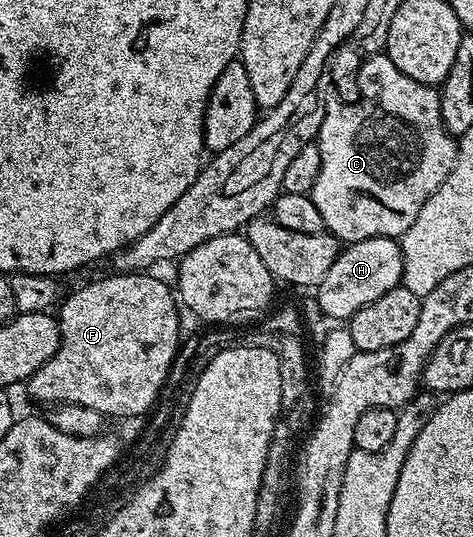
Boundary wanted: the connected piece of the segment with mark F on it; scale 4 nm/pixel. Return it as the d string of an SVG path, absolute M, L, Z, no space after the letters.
M111 272L108 278L99 278L73 291L68 298L66 295L62 299L57 310L57 352L29 379L25 389L39 402L81 404L85 408L97 408L104 416L135 418L138 414L146 415L168 385L171 365L179 350L178 309L172 287L153 280L146 272Z

